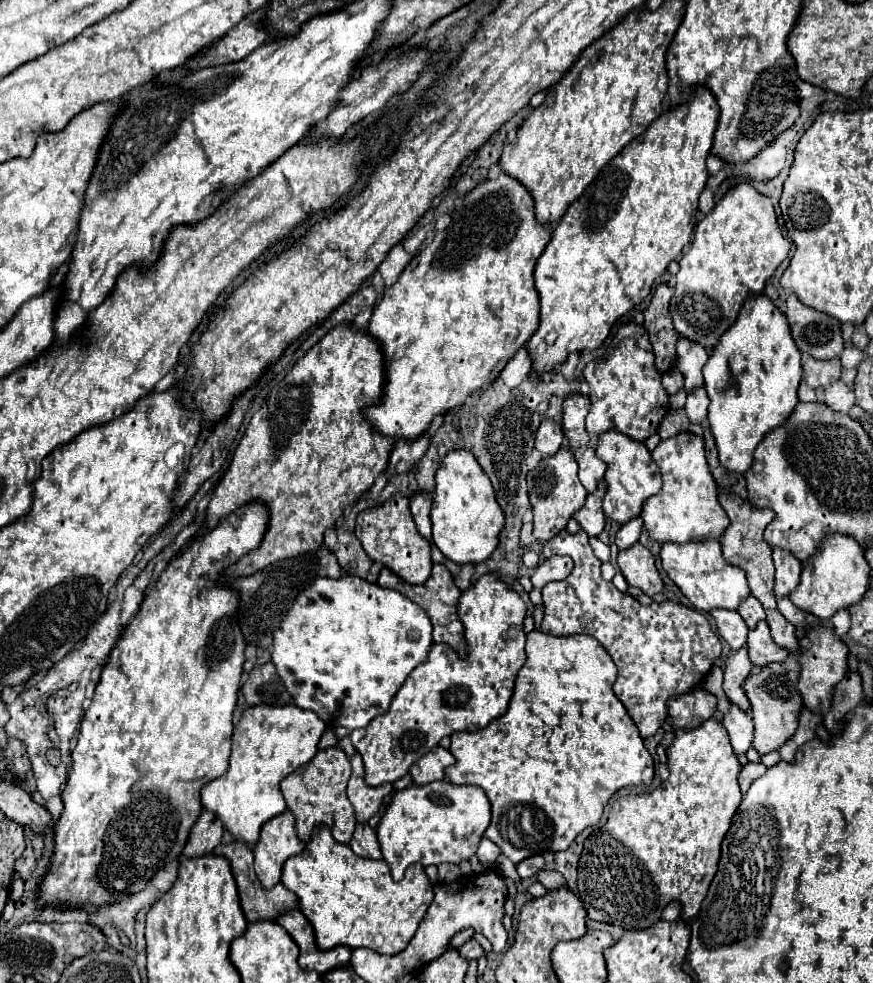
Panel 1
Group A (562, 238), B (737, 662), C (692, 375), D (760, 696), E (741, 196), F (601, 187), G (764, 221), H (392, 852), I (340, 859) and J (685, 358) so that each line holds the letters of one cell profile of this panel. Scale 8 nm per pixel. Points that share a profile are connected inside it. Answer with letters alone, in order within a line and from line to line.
A F
B
C J
D
E G
H
I

